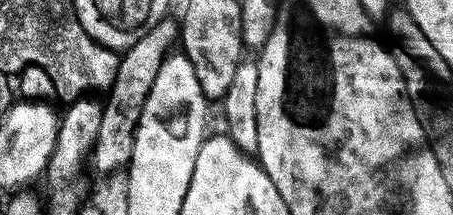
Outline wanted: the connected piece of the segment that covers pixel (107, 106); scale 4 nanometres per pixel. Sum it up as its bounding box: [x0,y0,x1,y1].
[90,17,177,173]

